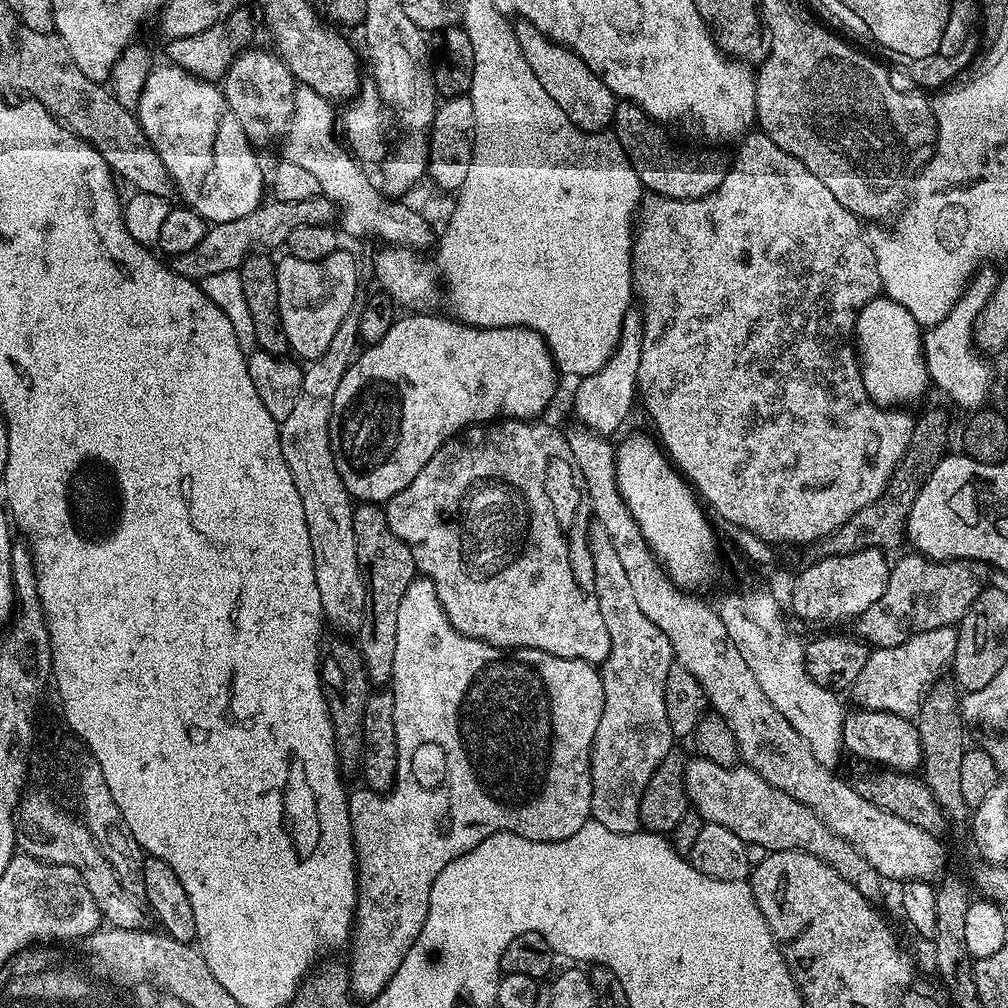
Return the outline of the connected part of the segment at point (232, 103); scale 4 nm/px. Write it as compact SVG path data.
M247 49L235 58L222 78L220 88L231 112L242 124L248 142L253 147L266 148L288 131L294 110L296 81L279 56L254 49Z

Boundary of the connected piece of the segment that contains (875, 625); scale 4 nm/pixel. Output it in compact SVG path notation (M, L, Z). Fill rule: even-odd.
M911 555L891 565L882 598L854 620L855 635L872 648L898 646L906 638L914 638L914 634L959 625L966 610L974 606L974 598L989 583L989 565L981 560L930 560L927 556Z

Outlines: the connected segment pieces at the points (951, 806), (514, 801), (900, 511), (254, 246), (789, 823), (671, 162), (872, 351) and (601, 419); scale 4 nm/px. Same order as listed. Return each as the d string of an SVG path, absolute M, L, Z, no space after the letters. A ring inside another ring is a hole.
M944 678L928 691L928 696L920 707L918 727L920 741L922 742L922 779L924 785L934 794L938 806L945 817L960 820L966 816L966 805L962 798L960 788L960 768L962 767L962 754L966 751L964 744L964 728L966 722L960 715L960 697L957 685L951 679Z
M423 578L414 579L410 586L406 586L406 594L402 594L402 603L398 605L398 634L394 637L394 670L390 691L394 698L394 736L398 742L396 781L383 794L363 790L364 792L353 791L348 797L352 841L356 847L358 899L356 919L350 937L352 964L349 963L347 969L349 989L353 997L360 1002L370 1002L375 996L382 994L390 978L394 978L398 966L402 966L406 950L414 946L422 930L422 922L426 922L426 910L434 878L438 878L438 874L446 870L451 860L474 850L478 842L499 832L513 832L534 842L558 842L582 830L582 826L592 814L592 747L604 709L600 672L593 665L581 660L558 658L554 654L546 654L533 648L499 648L462 635L458 630L454 630L450 618L446 618L446 610L442 610L442 602L438 602L438 590L434 590L434 582Z
M932 408L921 416L917 415L915 421L914 434L910 434L910 446L906 446L906 454L898 462L884 493L862 510L858 510L858 514L851 516L836 532L819 541L818 548L821 548L819 551L823 555L841 556L867 548L889 550L888 548L896 548L900 543L905 543L910 506L914 506L914 498L918 496L918 490L922 490L924 479L949 451L948 416L942 409Z
M325 196L306 198L306 202L282 202L272 198L261 203L250 214L234 218L234 222L212 224L202 242L194 246L194 250L186 250L186 254L171 257L170 267L182 278L197 282L205 280L210 274L234 272L247 256L253 255L257 250L276 248L279 244L281 247L298 226L331 225L333 220L334 205Z
M697 755L689 759L684 766L684 781L689 805L699 812L701 818L709 824L726 826L733 834L738 834L745 844L762 846L767 852L809 852L814 858L826 862L830 870L834 870L862 894L862 898L873 902L884 892L885 881L870 866L846 838L834 834L810 806L802 806L798 798L790 798L786 790L778 790L766 782L766 778L758 775L753 768L737 766L727 768L718 766L718 762L710 762Z
M617 103L610 128L622 150L626 150L641 185L649 193L675 200L697 200L710 194L722 182L726 171L723 163L720 165L716 160L699 160L696 156L683 156L675 152L656 129L659 128L657 121L644 113L637 104Z
M878 295L862 310L856 319L856 331L854 333L854 347L860 361L860 377L864 379L866 394L874 403L879 404L881 409L896 410L901 406L912 406L915 400L920 400L930 389L928 367L924 357L924 338L918 322L914 322L914 314L906 310L898 302L894 302L886 295Z
M639 307L628 309L626 318L622 318L622 334L614 354L598 370L589 376L579 377L576 393L572 396L572 404L576 407L576 416L583 427L605 438L615 437L615 432L628 420L632 412L632 399L638 396L636 379L638 378L638 358L642 358L642 326L644 313Z

